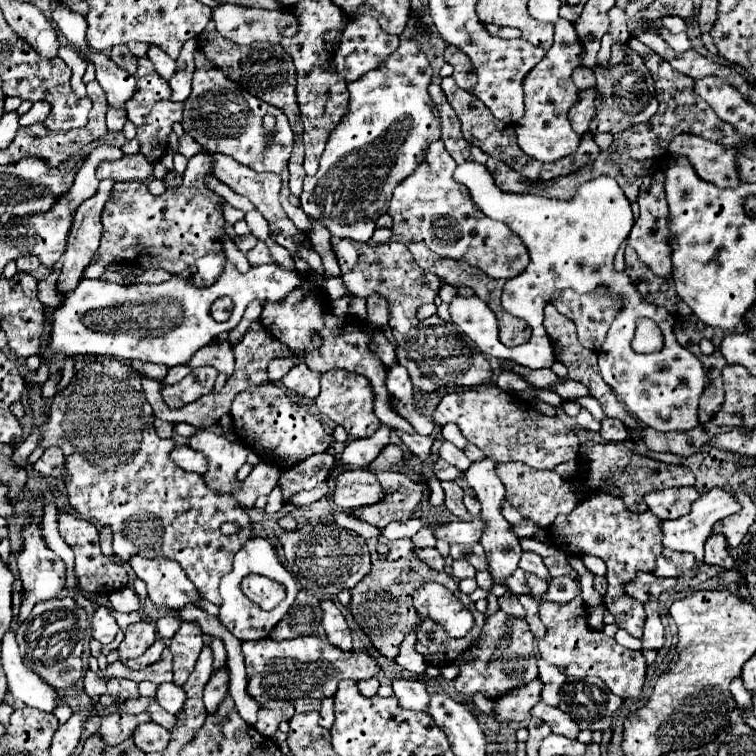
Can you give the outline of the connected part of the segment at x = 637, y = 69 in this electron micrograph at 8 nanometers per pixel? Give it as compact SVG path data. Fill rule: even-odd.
M613 43L609 65L597 65L595 69L597 77L597 97L595 97L595 117L591 119L589 131L591 133L619 133L625 131L637 123L645 123L655 115L657 111L657 97L655 97L655 85L651 79L651 73L647 71L643 57L627 43Z

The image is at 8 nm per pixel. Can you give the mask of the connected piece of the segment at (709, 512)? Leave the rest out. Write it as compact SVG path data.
M713 487L711 491L703 493L691 507L691 513L679 517L679 519L673 519L673 521L661 521L661 529L663 529L663 545L667 549L673 549L673 551L683 551L683 553L693 553L695 559L701 563L703 561L703 543L705 543L705 537L711 533L713 525L719 521L719 519L725 519L727 515L735 513L741 509L741 503L735 499L735 495L731 491L723 491L721 487Z

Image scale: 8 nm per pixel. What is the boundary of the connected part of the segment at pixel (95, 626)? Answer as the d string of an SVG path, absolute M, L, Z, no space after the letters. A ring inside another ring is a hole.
M99 607L93 615L93 623L91 623L91 629L93 629L93 637L97 641L101 641L103 645L111 643L115 639L115 635L119 633L119 625L113 617L113 613L107 609L107 607Z

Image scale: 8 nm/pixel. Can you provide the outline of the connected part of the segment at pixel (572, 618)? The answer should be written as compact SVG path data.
M577 595L571 603L541 603L539 617L547 627L547 635L539 639L537 649L541 651L541 659L559 667L565 677L599 677L605 685L619 697L637 697L645 683L645 657L641 651L631 651L621 647L613 637L607 637L603 631L593 631L587 627L587 607L581 595Z

